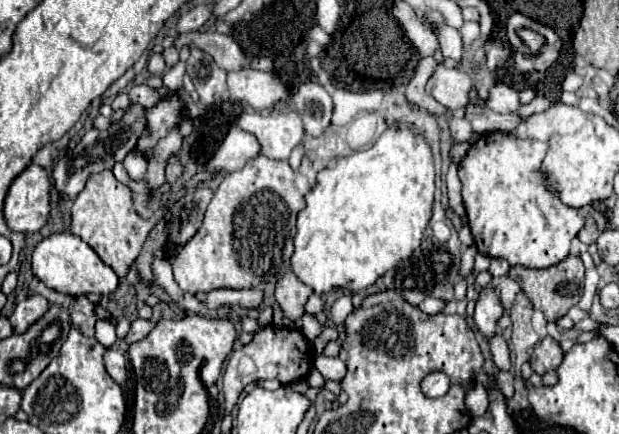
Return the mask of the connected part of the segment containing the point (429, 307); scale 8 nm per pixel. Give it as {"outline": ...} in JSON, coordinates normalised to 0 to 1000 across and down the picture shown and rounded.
{"outline":[[[695,684],[695,689],[685,689],[675,707],[679,707],[685,721],[691,721],[691,726],[704,726],[704,721],[711,721],[711,717],[717,712],[717,694]]]}

